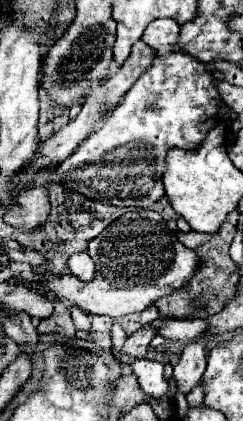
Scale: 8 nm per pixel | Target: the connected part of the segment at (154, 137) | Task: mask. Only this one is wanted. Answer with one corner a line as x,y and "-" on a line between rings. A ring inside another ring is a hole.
158,18
144,30
144,44
156,54
154,66
136,80
136,84
124,94
124,100
114,108
112,116
104,120
104,126
88,136
78,152
66,158
54,172
52,180
66,184
74,192
86,198
112,204
148,208
164,196
164,160
168,148
196,150
206,138
206,126
218,118
222,104
216,92
216,80
206,70
206,64
192,58
178,46
180,24
172,18
-
140,148
140,150
122,150
-
70,162
96,162
84,168
70,170
-
106,162
106,164
100,164

